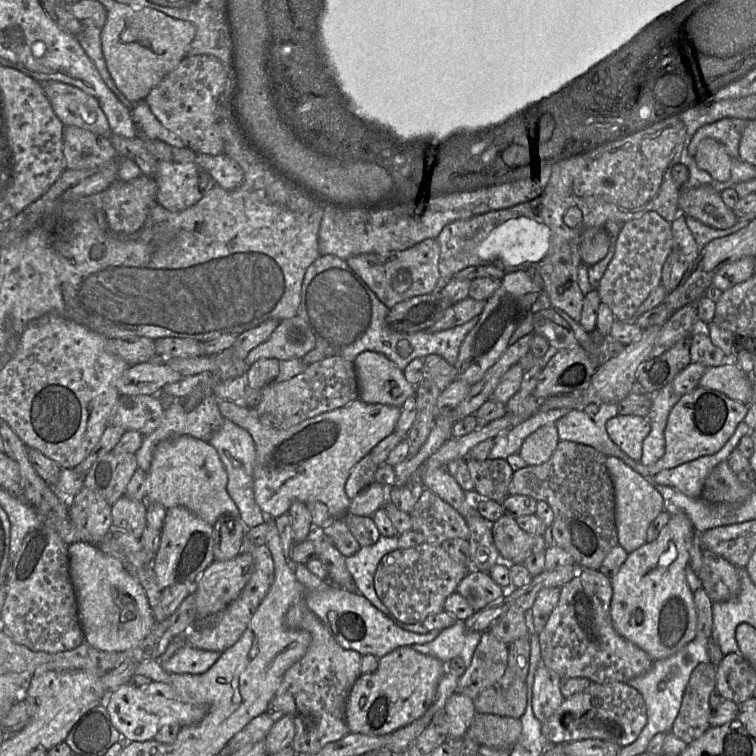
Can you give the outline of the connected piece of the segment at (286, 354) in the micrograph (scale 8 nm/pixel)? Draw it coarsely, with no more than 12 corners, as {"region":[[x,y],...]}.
{"region":[[297,314],[280,321],[248,353],[248,368],[262,358],[302,358],[315,336]]}

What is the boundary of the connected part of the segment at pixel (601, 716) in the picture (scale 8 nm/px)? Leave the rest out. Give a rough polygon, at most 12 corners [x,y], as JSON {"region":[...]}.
{"region":[[591,683],[542,724],[550,744],[621,748],[647,723],[639,691]]}

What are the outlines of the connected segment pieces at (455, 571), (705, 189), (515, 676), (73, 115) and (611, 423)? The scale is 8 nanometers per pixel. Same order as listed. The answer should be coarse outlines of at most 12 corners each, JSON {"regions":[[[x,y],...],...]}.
{"regions":[[[442,545],[386,554],[374,587],[405,624],[444,610],[470,572]],[[711,185],[681,188],[686,216],[719,228],[739,221]],[[530,639],[508,645],[501,679],[473,700],[477,713],[520,718]],[[65,82],[40,83],[64,127],[110,137],[96,98]],[[617,415],[607,421],[610,439],[641,461],[651,431],[647,416]]]}

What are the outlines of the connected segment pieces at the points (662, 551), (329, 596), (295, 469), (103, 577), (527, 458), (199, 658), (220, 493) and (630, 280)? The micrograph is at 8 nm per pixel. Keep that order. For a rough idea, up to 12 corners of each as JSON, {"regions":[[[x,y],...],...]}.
{"regions":[[[679,512],[611,578],[610,616],[653,661],[697,634]],[[293,564],[306,604],[345,649],[380,659],[441,630],[404,630],[358,591]],[[357,398],[291,428],[216,400],[254,441],[254,497],[272,519],[294,501],[345,519],[352,468],[400,407]],[[96,545],[68,557],[84,642],[139,646],[156,623],[142,585]],[[556,425],[524,440],[518,454],[530,466],[551,459],[559,441]],[[186,643],[162,667],[202,674],[220,656]],[[189,435],[162,442],[147,502],[211,526],[241,518],[217,450]],[[648,211],[622,225],[597,288],[616,320],[661,284],[671,224]]]}

